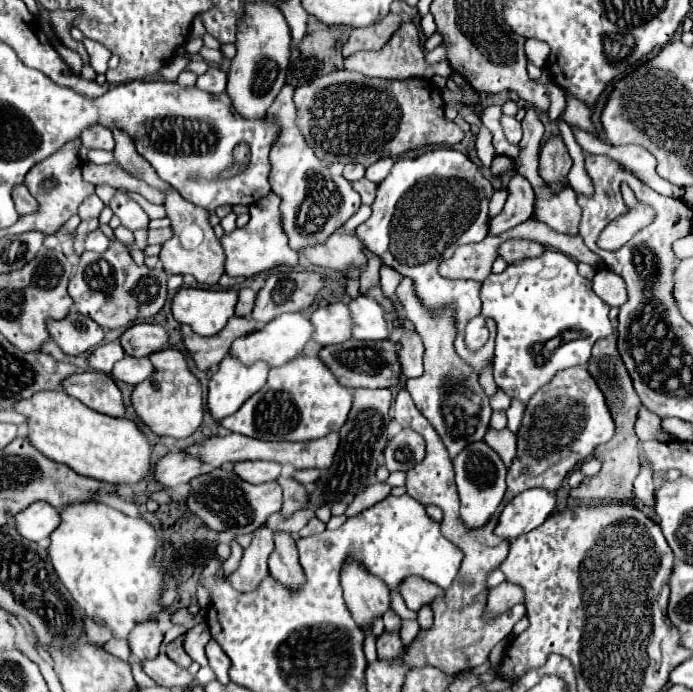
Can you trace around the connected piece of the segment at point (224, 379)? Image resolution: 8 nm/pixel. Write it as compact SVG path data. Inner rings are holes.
M226 357L220 363L218 373L208 383L208 411L216 423L234 415L242 403L266 385L270 367L266 363L242 365L240 361Z

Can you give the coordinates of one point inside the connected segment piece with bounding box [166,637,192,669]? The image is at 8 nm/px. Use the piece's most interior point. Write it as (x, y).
(174, 650)

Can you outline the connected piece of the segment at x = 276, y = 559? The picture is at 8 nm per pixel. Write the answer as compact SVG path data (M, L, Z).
M274 533L274 543L276 547L268 559L270 573L288 587L296 587L304 583L304 571L298 563L296 543L290 537L290 533Z

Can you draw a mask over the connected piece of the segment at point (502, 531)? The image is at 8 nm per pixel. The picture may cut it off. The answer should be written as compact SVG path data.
M528 489L516 495L502 511L494 533L504 541L512 541L536 527L554 511L556 497L546 489Z

